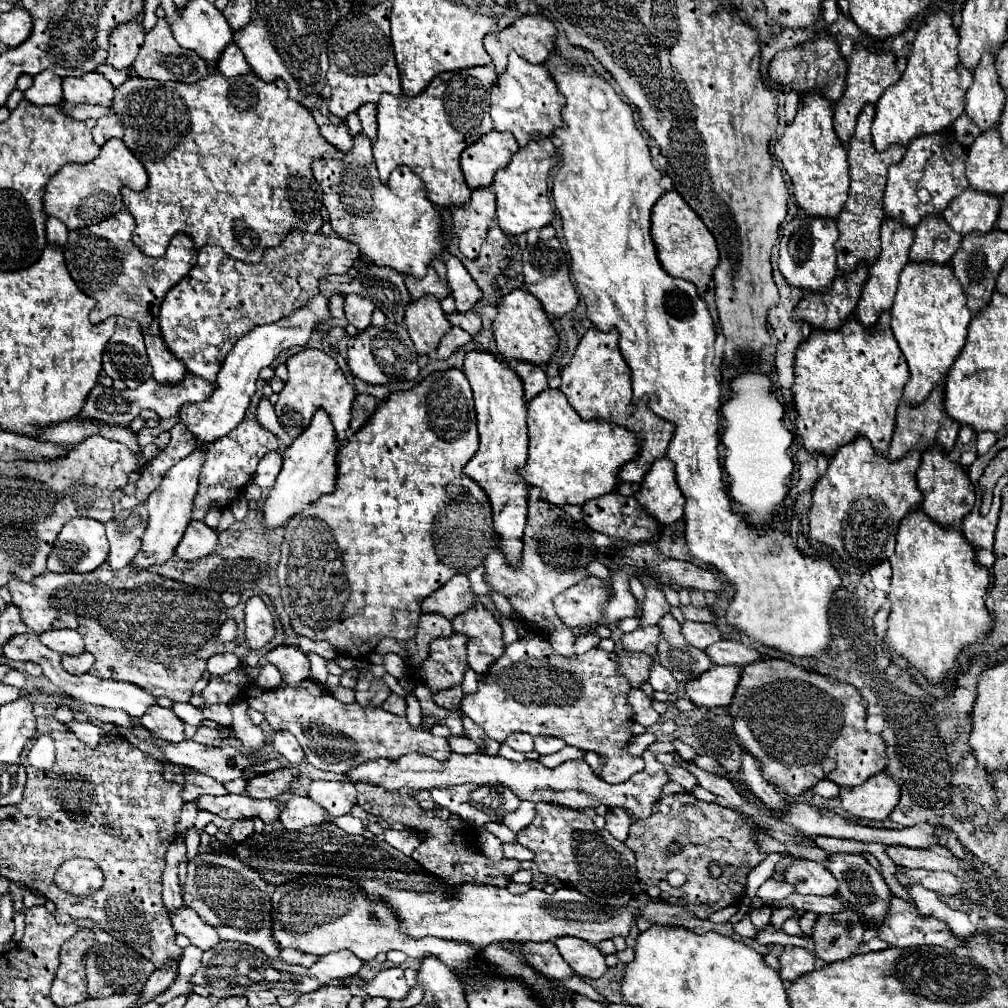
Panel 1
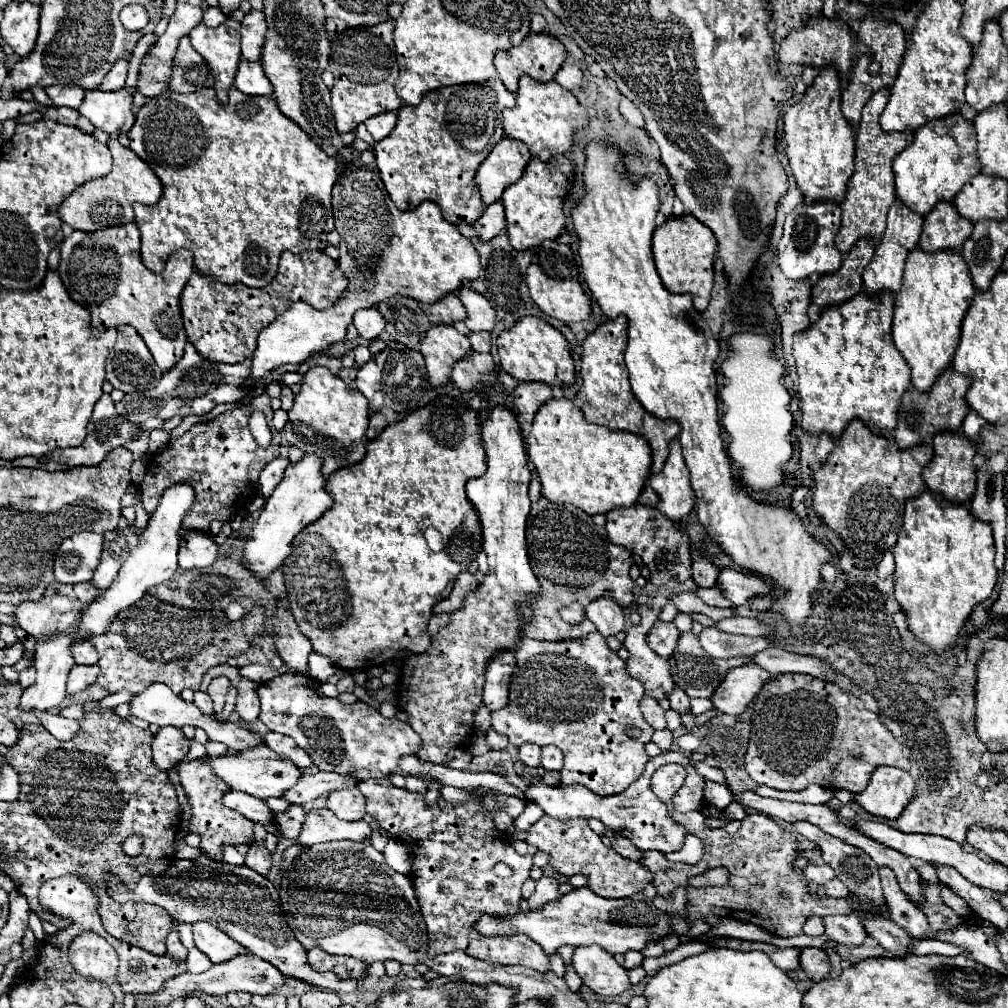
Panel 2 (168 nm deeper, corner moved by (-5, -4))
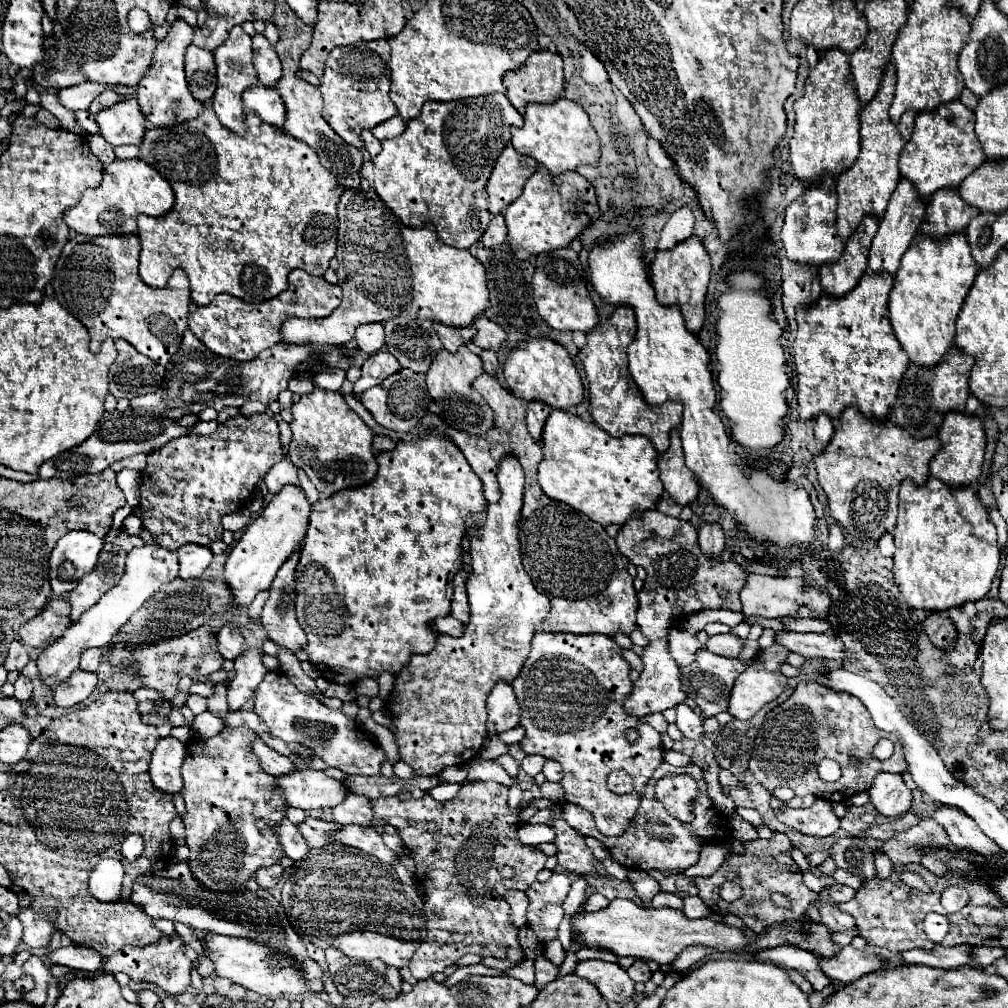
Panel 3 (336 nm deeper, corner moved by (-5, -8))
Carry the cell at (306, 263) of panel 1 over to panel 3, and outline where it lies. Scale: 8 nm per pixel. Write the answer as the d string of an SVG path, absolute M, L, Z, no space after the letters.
M292 270L288 276L288 284L290 284L290 290L262 304L248 304L228 294L218 294L214 302L208 306L190 304L188 326L218 356L242 360L242 362L254 360L262 350L282 340L280 326L288 318L294 318L294 316L326 318L340 306L340 300L342 300L340 288L334 284L328 284L324 278L308 276L304 270Z

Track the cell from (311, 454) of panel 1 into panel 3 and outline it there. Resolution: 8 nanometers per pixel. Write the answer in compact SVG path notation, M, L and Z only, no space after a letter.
M284 486L280 494L272 498L272 502L264 508L264 512L246 528L238 544L230 550L226 566L224 566L224 582L232 590L234 606L244 608L250 606L254 596L262 590L268 590L278 568L288 560L288 556L300 546L310 516L310 504L302 492L302 488Z

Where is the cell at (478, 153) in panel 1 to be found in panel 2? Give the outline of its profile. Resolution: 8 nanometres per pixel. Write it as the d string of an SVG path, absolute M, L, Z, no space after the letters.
M504 136L478 166L476 186L480 190L482 202L492 204L500 200L504 188L508 188L522 176L530 158L532 154L526 144Z

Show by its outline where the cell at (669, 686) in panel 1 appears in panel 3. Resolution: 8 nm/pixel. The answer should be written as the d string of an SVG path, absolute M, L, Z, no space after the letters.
M678 704L676 712L678 712L678 718L676 718L678 730L690 740L700 740L702 734L704 734L702 718L698 714L694 714L692 708L688 708L686 704Z

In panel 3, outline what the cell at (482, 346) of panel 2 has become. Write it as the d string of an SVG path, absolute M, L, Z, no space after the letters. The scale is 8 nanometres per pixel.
M484 350L480 358L482 358L482 362L484 362L484 370L486 370L490 376L496 376L496 372L498 372L498 368L500 368L496 352L492 352L492 350Z

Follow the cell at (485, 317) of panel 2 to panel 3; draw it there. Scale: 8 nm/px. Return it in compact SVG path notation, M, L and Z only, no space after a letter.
M480 316L474 322L474 326L476 326L478 332L476 332L476 338L472 342L476 346L480 346L482 350L494 350L494 352L498 352L502 348L502 344L506 342L506 332L498 324L490 322L486 316Z

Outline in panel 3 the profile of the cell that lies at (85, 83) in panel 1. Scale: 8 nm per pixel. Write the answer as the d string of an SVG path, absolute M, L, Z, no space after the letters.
M128 98L124 102L114 104L112 108L98 112L96 122L98 122L100 134L112 146L140 144L142 134L146 132L144 116L134 98Z

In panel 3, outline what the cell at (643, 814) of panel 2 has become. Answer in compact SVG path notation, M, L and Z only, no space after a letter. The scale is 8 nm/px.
M662 764L658 770L656 770L656 782L664 776L670 776L670 774L688 774L692 776L696 782L698 782L698 788L700 788L700 800L696 804L696 818L692 820L692 824L682 824L680 820L672 818L664 806L656 800L656 792L654 792L654 778L648 782L646 786L646 794L642 796L642 802L640 802L640 808L638 808L638 816L632 820L632 826L628 828L626 834L618 836L618 838L608 838L604 834L600 834L596 828L594 828L594 818L590 816L590 812L586 812L584 808L580 806L574 806L574 804L566 804L564 810L562 810L562 818L576 830L576 832L582 832L584 836L594 836L598 838L600 842L606 844L608 852L626 868L632 868L632 870L658 870L662 872L664 876L668 874L682 874L686 868L690 868L692 864L698 862L698 854L702 850L704 844L710 844L714 838L724 839L726 836L727 826L722 826L722 818L724 814L720 814L718 810L714 810L714 804L712 800L708 798L706 794L706 782L702 778L702 768L692 764L692 766L686 766L686 768L676 768L676 766L670 766L670 764Z

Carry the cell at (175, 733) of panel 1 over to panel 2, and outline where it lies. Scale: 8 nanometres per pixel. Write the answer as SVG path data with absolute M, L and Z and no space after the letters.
M166 726L166 728L160 728L158 734L154 736L152 750L154 750L156 768L170 770L186 756L186 752L190 750L190 740L184 736L180 728Z

